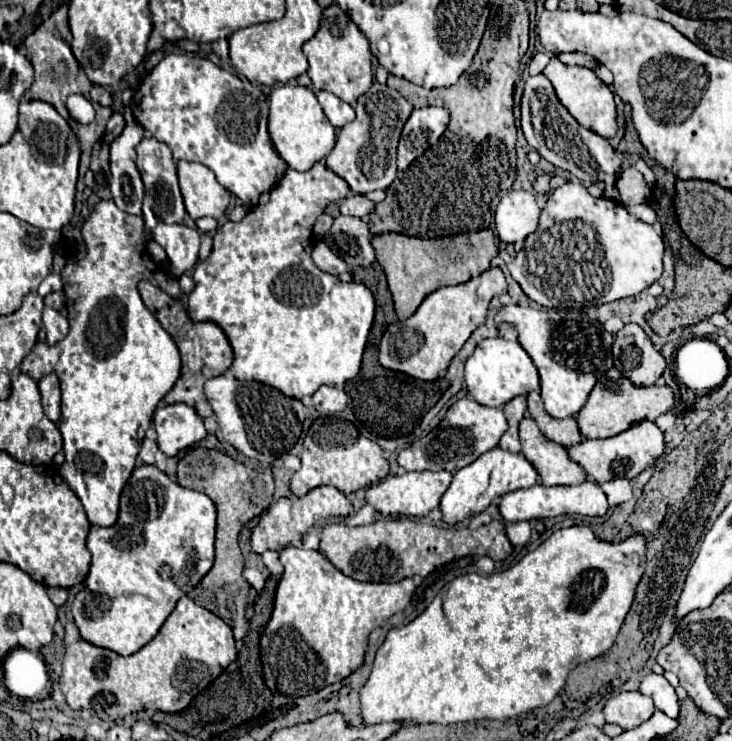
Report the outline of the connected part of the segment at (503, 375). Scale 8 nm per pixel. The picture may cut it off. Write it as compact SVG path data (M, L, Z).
M484 339L478 343L476 351L466 361L466 389L468 393L480 403L488 407L502 407L510 399L518 395L528 395L530 391L540 389L540 377L538 371L530 359L530 355L522 349L518 341L506 341L506 339Z

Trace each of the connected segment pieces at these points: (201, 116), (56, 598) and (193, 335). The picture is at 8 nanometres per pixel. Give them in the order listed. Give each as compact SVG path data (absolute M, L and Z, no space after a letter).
M170 53L170 55L166 55L166 57L146 75L146 79L140 83L140 87L134 91L134 97L132 97L130 107L132 107L132 113L134 113L134 119L138 121L138 125L142 125L144 129L148 129L148 131L154 135L154 139L164 141L164 143L172 149L176 161L186 159L186 161L196 161L196 163L206 165L206 167L216 175L218 183L220 183L222 187L226 187L232 195L236 195L238 199L242 199L242 203L248 205L248 207L256 207L260 193L262 193L262 191L270 191L270 189L280 181L280 177L282 177L284 171L286 171L286 163L278 157L278 153L274 151L274 147L272 147L272 143L270 143L270 135L268 135L268 103L266 103L266 97L262 95L262 91L260 91L258 87L248 87L248 89L246 89L246 83L244 83L238 75L232 75L232 73L220 69L218 65L214 65L214 63L208 61L208 59L194 57L194 55L190 55L190 53Z
M48 587L47 594L54 605L64 605L66 599L68 599L68 591L62 589L62 587Z
M140 281L138 291L140 291L144 305L152 311L152 315L160 321L160 325L172 335L172 339L176 341L178 351L182 355L182 375L162 401L164 403L186 403L186 405L194 407L202 419L212 417L212 407L208 405L202 387L208 379L222 375L232 365L234 355L232 355L232 347L230 347L224 331L216 323L210 323L210 321L192 323L192 319L188 317L188 313L184 311L180 301L172 299L170 295L166 295L164 291L160 291L158 287L154 287L148 281Z

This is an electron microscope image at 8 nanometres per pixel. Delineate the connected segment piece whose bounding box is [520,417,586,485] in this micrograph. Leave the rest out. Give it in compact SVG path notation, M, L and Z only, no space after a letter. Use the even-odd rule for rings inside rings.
M532 417L520 421L520 443L522 455L538 471L542 485L578 485L586 481L584 469L568 457L562 445L548 441Z

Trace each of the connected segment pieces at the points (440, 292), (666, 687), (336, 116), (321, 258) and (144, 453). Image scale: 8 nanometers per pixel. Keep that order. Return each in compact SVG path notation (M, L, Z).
M492 267L478 277L472 277L468 283L436 289L410 319L386 327L378 353L380 365L422 381L434 381L440 371L448 369L452 357L462 349L472 331L486 321L490 299L506 293L506 287L504 273L498 267Z
M650 673L640 683L640 693L654 699L656 709L664 711L668 717L678 719L678 697L674 687L666 681L664 675Z
M316 91L316 97L318 97L318 101L320 101L320 105L322 105L324 113L326 113L326 117L330 119L330 123L336 129L344 127L346 123L350 123L354 119L354 109L346 101L338 99L334 93Z
M320 243L314 247L314 253L312 253L312 259L316 263L318 269L330 273L330 275L340 275L344 271L348 271L348 265L344 263L344 259L340 259L338 255L334 255L326 243Z
M150 427L150 429L146 431L146 437L144 437L144 441L142 441L142 447L140 447L138 457L140 457L142 463L154 465L154 455L156 455L156 451L158 451L158 445L156 445L156 431Z

